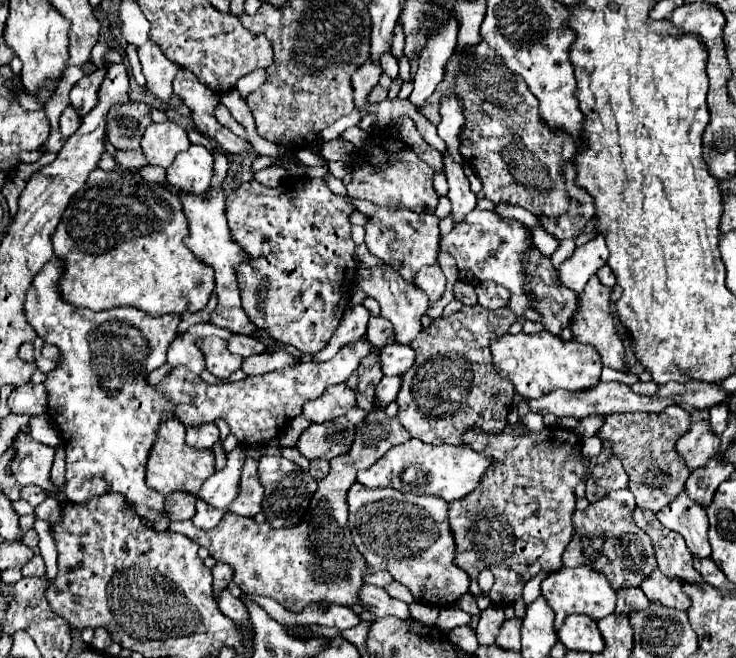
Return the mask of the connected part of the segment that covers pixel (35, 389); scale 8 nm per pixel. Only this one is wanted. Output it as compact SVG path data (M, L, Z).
M43 384L19 386L7 400L9 410L17 414L41 414L47 410L47 392Z

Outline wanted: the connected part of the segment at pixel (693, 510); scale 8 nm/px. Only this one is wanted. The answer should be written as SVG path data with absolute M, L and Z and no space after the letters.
M681 492L669 506L657 512L657 518L669 530L681 534L693 552L695 558L709 558L711 546L707 538L707 514L705 508L689 500L685 492Z

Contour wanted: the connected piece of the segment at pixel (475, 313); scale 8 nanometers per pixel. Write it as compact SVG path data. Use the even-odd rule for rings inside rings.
M479 304L475 306L463 306L457 314L449 318L437 318L433 324L417 334L417 338L411 342L411 346L417 350L415 364L401 376L403 384L397 396L397 418L405 426L405 430L413 438L427 438L429 444L459 444L461 446L461 434L469 430L471 426L477 426L479 430L485 430L487 434L505 430L507 426L507 414L511 412L515 390L509 380L503 380L495 366L493 358L489 354L489 342L493 338L505 336L509 332L509 326L517 320L517 316L509 308L497 308L489 310Z

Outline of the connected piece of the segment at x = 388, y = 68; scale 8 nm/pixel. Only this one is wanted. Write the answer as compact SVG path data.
M389 54L381 56L380 66L384 73L386 73L392 80L395 80L399 75L399 67L396 59Z

